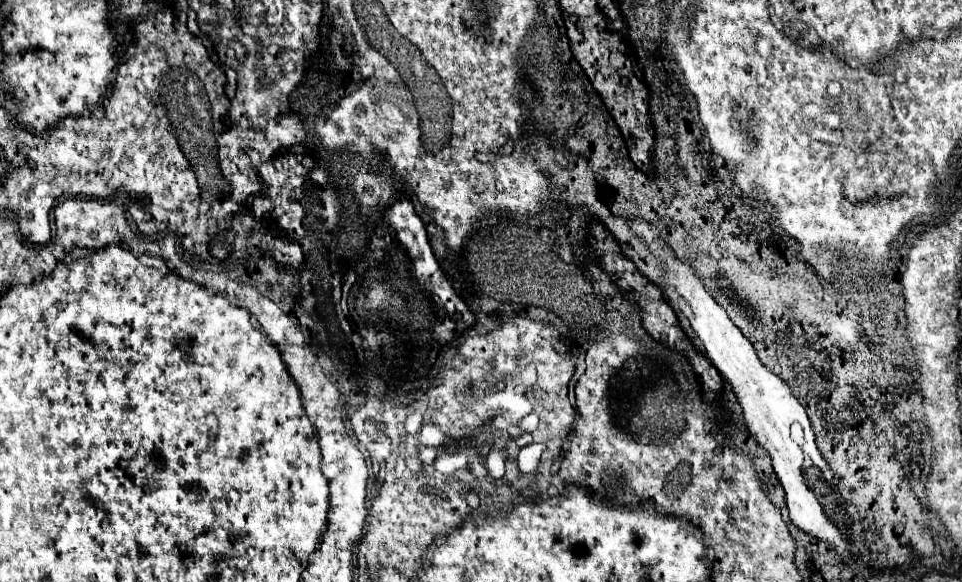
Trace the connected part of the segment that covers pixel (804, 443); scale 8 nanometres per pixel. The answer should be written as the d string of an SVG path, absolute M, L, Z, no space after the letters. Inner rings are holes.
M633 221L631 229L635 235L645 239L649 249L657 257L661 257L667 263L667 269L669 269L667 285L665 285L667 299L687 315L693 331L699 335L699 339L705 345L709 361L717 367L721 377L727 379L727 383L733 387L733 393L739 405L743 407L747 429L771 453L773 469L787 493L785 501L789 507L791 523L797 529L805 531L809 537L815 537L817 541L827 543L843 563L857 565L859 557L863 557L863 553L867 551L867 543L861 531L863 519L859 517L859 511L849 501L845 501L837 491L835 491L835 503L831 505L825 505L821 499L815 497L813 491L817 491L817 485L813 487L809 477L817 475L817 471L821 479L831 477L831 471L815 445L815 435L803 405L795 399L789 385L783 383L775 373L771 373L759 361L753 345L733 325L729 315L713 301L713 297L707 293L703 283L693 275L693 271L685 263L677 261L673 257L673 251L663 245L657 229L645 221ZM849 545L853 547L853 551L849 551Z

